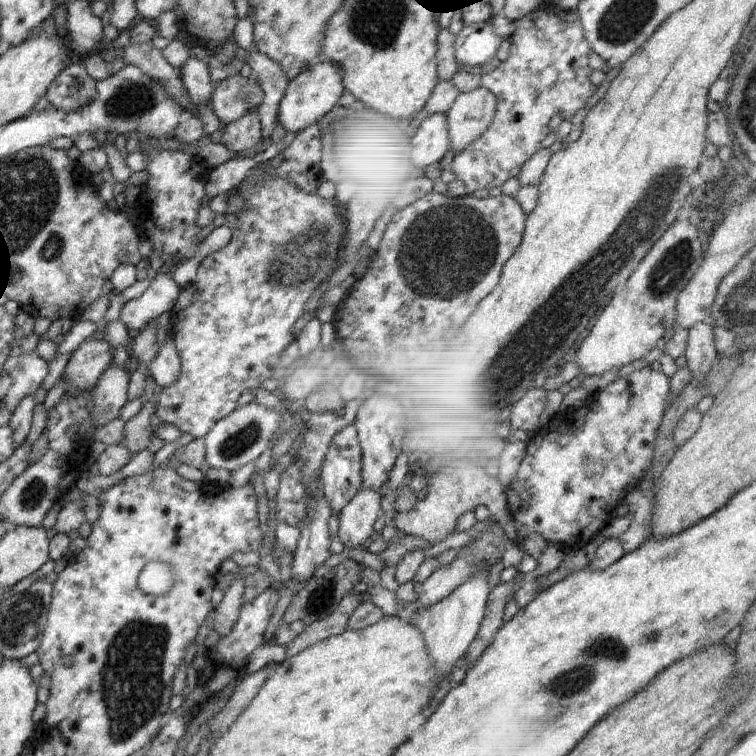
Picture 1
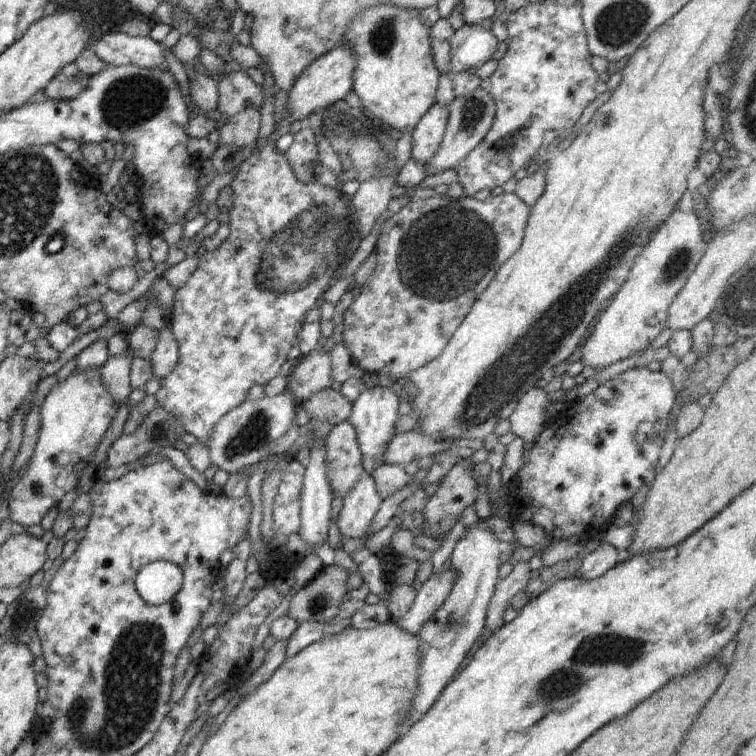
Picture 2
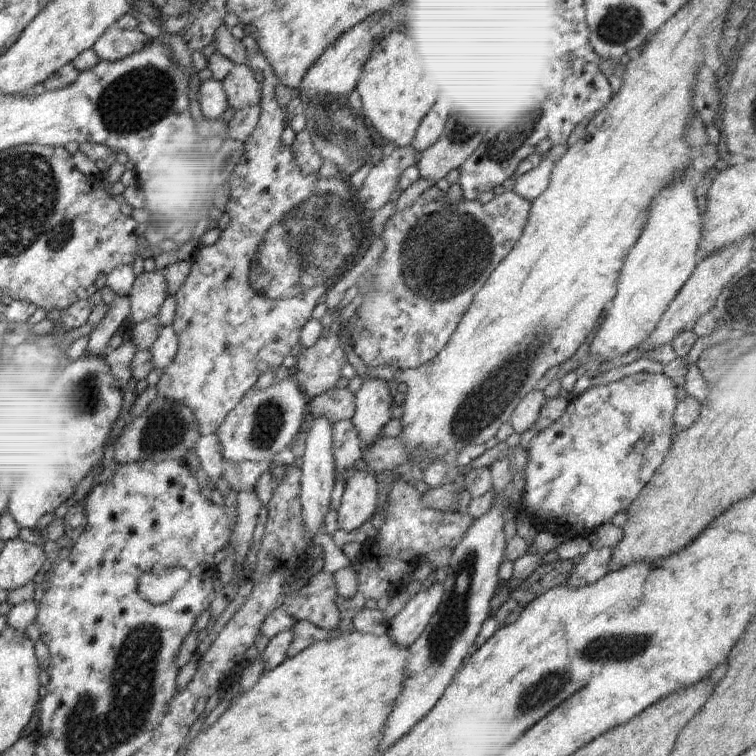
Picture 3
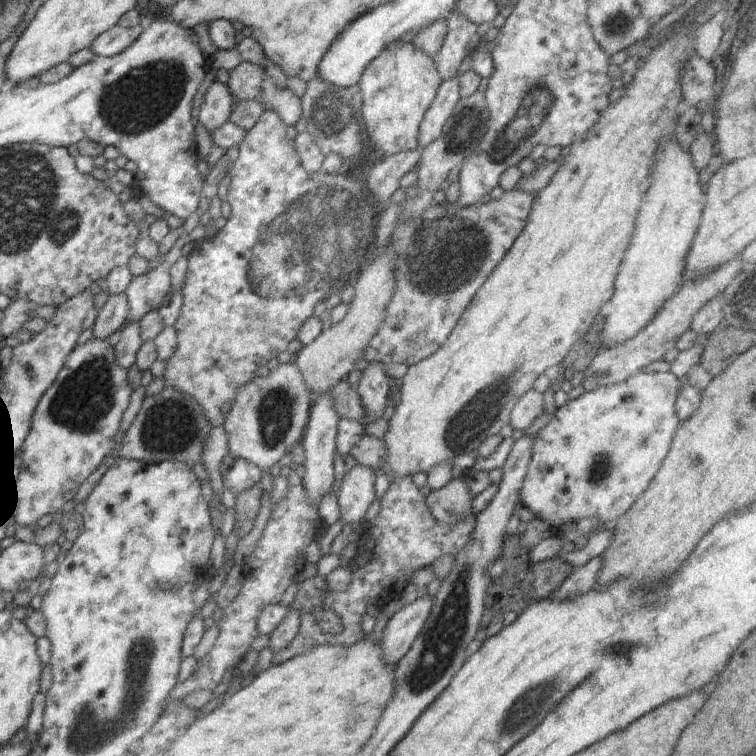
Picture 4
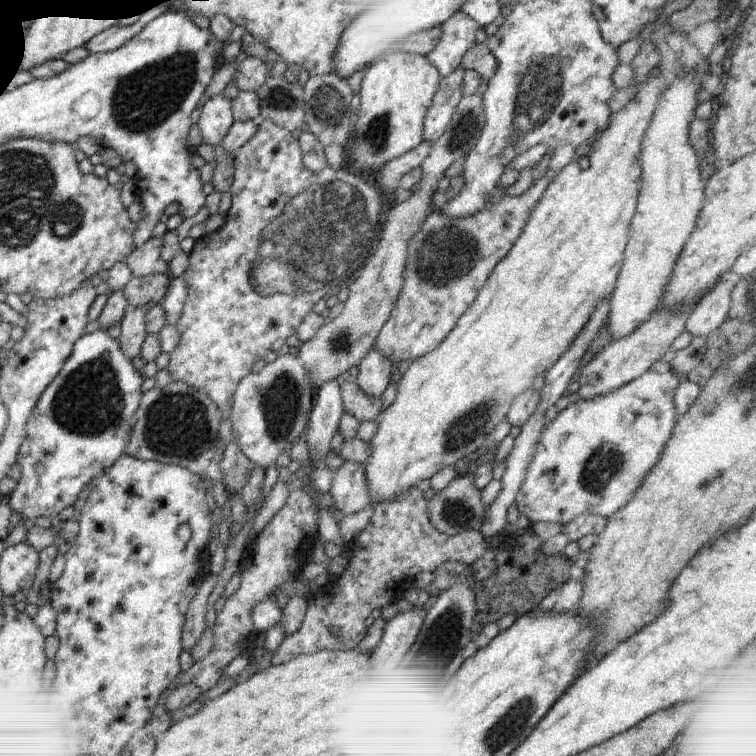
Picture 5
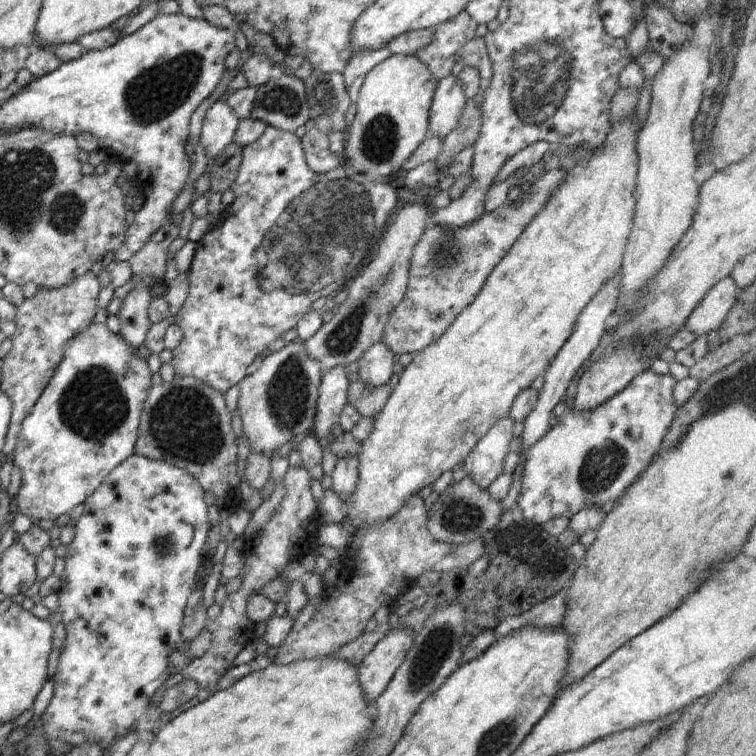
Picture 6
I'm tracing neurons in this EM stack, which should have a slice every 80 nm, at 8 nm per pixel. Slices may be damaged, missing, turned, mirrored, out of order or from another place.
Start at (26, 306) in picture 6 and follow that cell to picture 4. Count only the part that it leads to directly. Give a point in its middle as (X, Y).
(34, 366)

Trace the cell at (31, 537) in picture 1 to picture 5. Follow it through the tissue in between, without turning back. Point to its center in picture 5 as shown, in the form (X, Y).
(16, 572)

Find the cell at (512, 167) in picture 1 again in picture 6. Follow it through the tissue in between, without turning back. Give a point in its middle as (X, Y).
(555, 68)

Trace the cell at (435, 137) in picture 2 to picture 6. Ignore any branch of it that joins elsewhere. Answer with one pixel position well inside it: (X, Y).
(447, 105)

